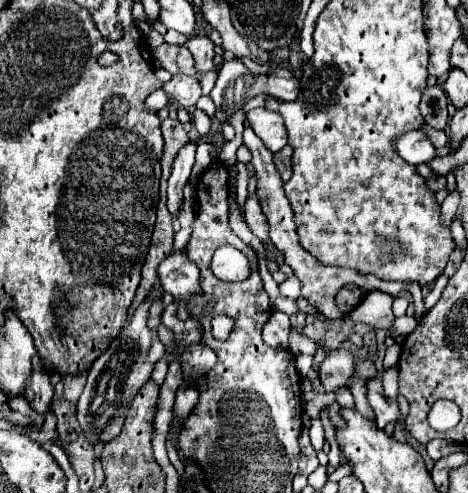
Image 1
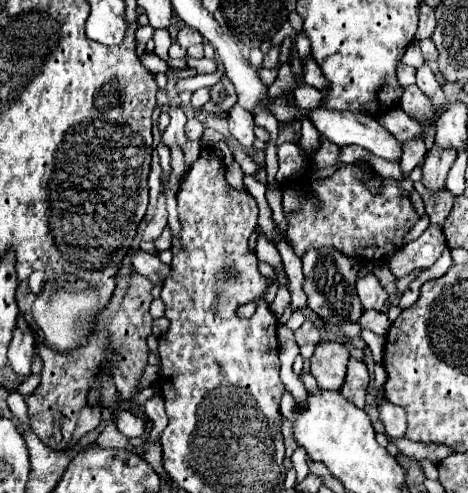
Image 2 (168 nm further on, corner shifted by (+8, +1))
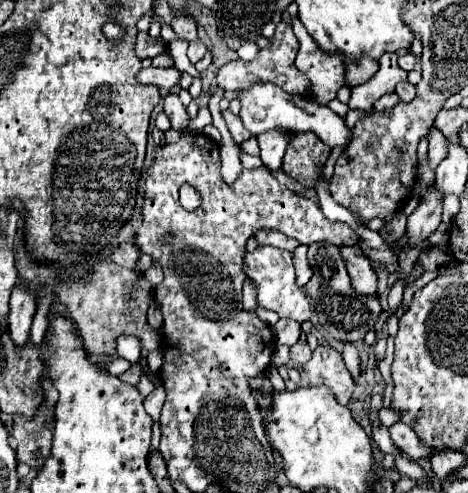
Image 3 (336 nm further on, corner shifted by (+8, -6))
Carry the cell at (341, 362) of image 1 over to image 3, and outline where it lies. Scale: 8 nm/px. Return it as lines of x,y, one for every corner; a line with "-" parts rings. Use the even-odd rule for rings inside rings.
318,345
312,351
312,359
300,367
298,385
312,387
312,385
326,385
340,405
348,405
354,393
354,379
348,373
342,355
330,345

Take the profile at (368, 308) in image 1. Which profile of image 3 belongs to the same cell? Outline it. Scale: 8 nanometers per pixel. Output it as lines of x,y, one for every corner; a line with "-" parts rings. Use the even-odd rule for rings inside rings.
358,245
342,247
340,253
344,255
344,263
348,263
348,275
352,279
352,287
360,295
376,293
376,273
370,267
370,259
362,253

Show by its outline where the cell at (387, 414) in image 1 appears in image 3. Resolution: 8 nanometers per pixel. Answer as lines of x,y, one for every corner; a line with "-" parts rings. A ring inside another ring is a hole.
402,421
390,427
390,435
394,445
412,461
428,459
434,453
432,447
428,447
426,443
420,443
420,439
416,439
416,433

